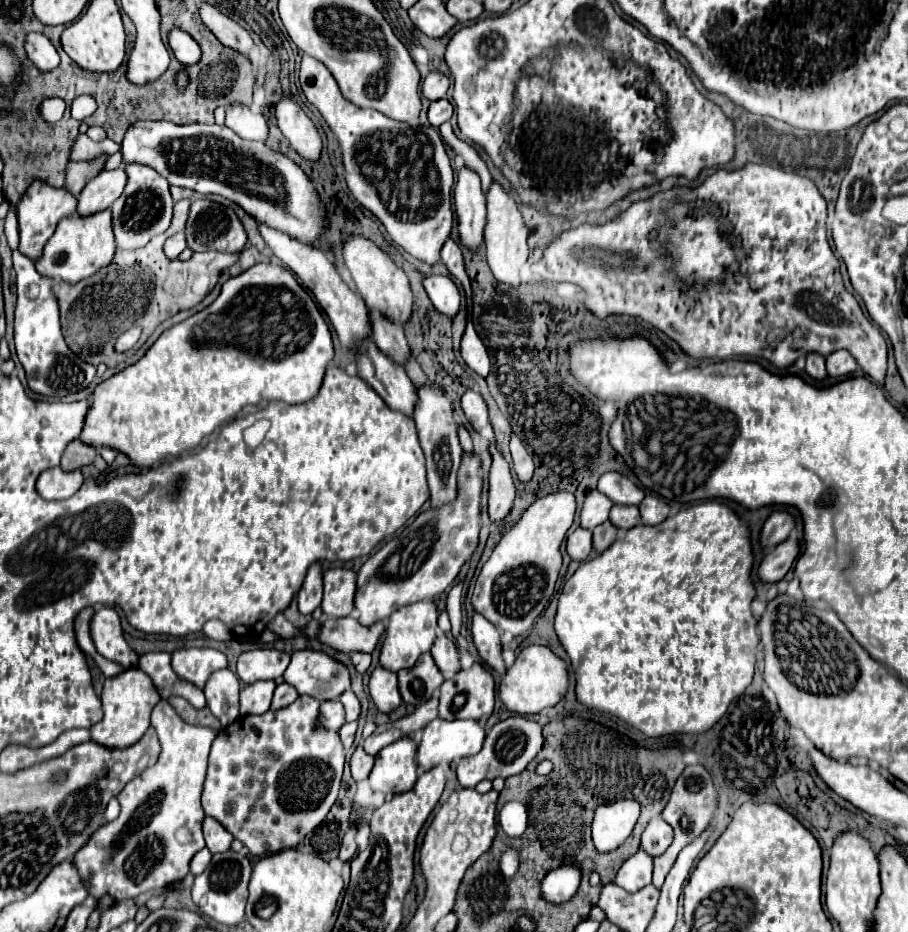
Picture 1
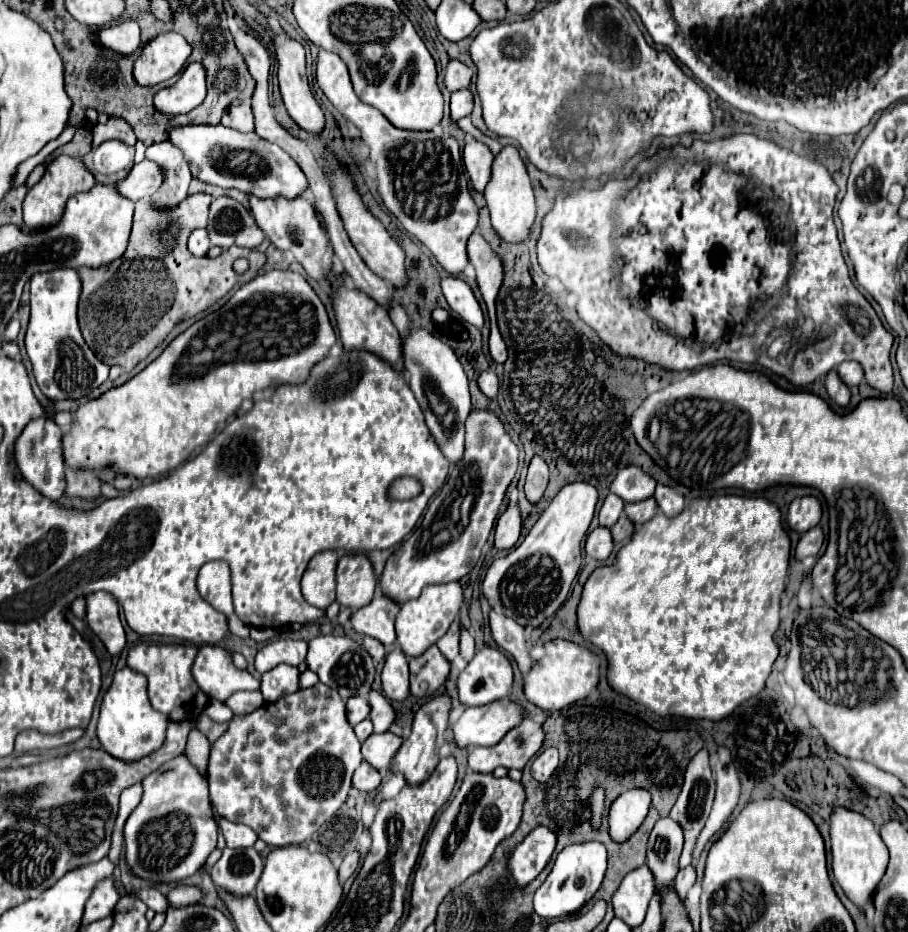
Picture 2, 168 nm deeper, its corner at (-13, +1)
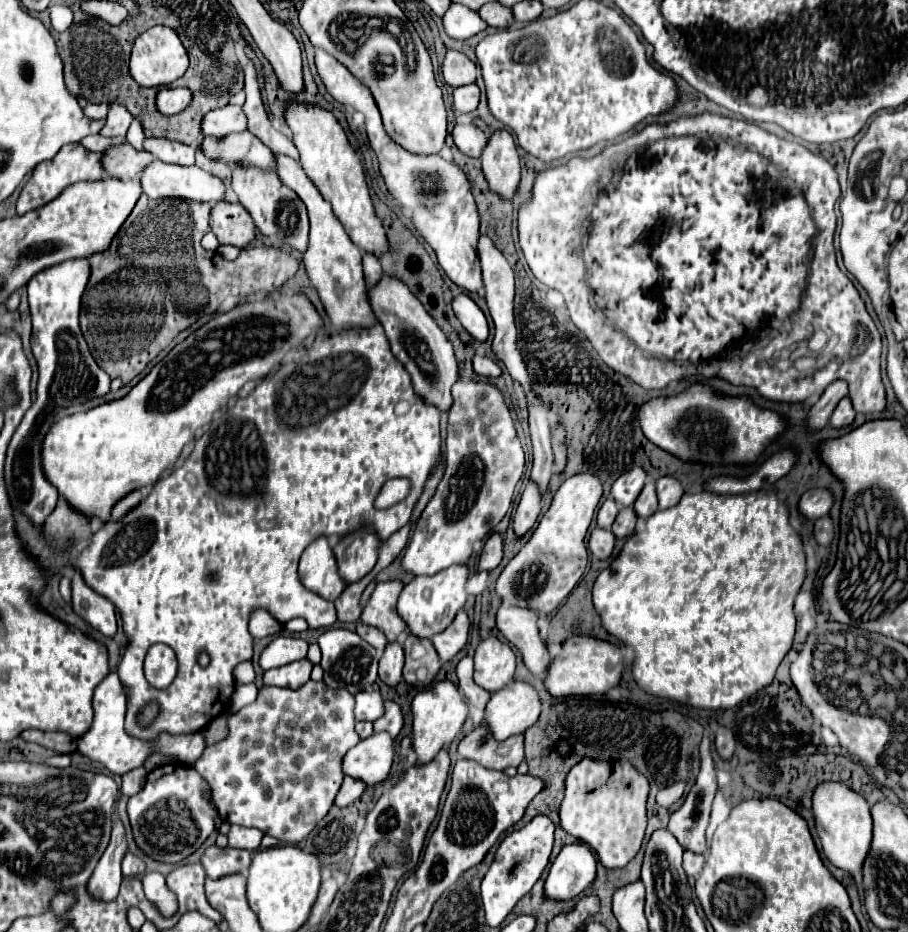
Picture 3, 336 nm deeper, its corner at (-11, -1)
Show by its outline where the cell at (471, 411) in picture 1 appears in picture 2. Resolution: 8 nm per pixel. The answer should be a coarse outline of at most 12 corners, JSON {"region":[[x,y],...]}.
{"region":[[491,370],[479,376],[479,388],[489,398],[497,398],[499,380]]}

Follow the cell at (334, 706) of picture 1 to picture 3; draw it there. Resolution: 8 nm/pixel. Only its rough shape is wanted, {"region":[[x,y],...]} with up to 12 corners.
{"region":[[379,690],[355,696],[355,718],[373,722],[383,716]]}

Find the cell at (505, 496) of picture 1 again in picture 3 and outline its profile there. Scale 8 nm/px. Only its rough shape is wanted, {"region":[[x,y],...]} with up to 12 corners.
{"region":[[499,534],[487,538],[479,570],[489,572],[503,558],[503,542]]}

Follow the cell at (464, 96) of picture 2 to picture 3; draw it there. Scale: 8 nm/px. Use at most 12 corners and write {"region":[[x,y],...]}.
{"region":[[467,84],[453,90],[453,106],[459,112],[475,112],[479,86]]}

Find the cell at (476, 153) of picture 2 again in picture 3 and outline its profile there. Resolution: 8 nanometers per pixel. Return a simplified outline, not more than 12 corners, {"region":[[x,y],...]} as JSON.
{"region":[[471,120],[455,124],[455,146],[479,158],[487,146],[483,130]]}

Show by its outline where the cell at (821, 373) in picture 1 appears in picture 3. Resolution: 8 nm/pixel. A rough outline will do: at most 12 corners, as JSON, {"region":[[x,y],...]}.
{"region":[[849,398],[837,404],[831,422],[833,428],[853,424],[853,404]]}

